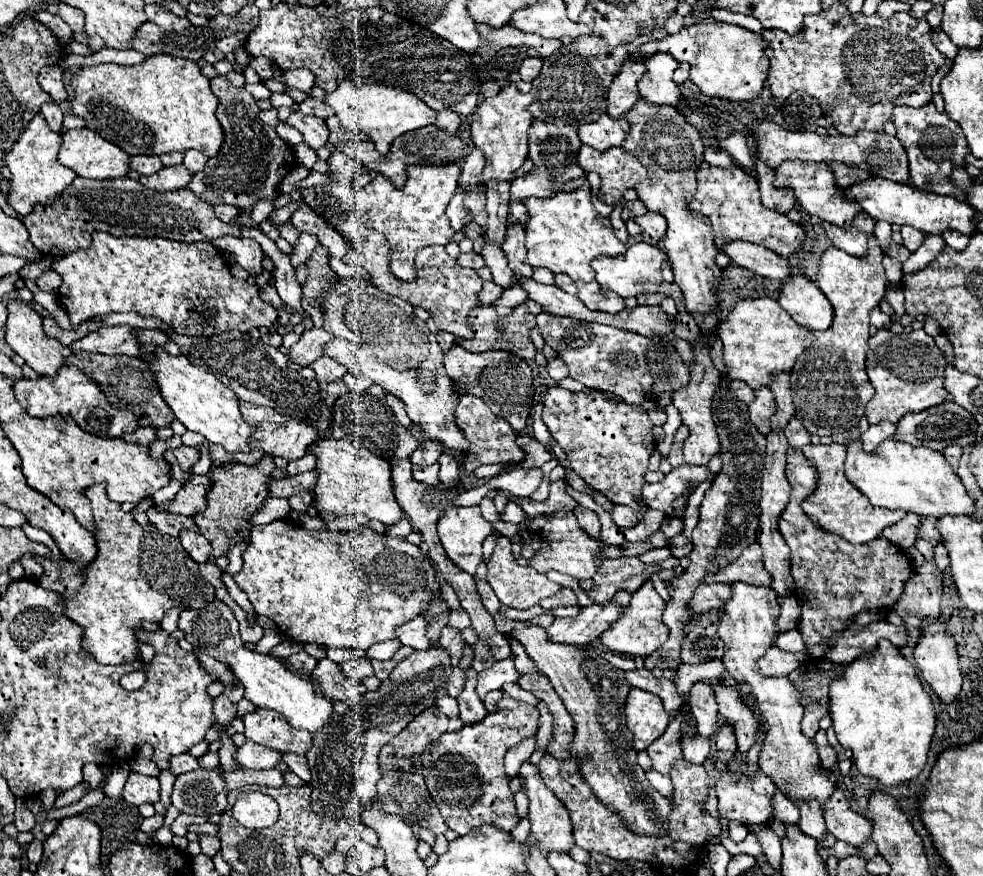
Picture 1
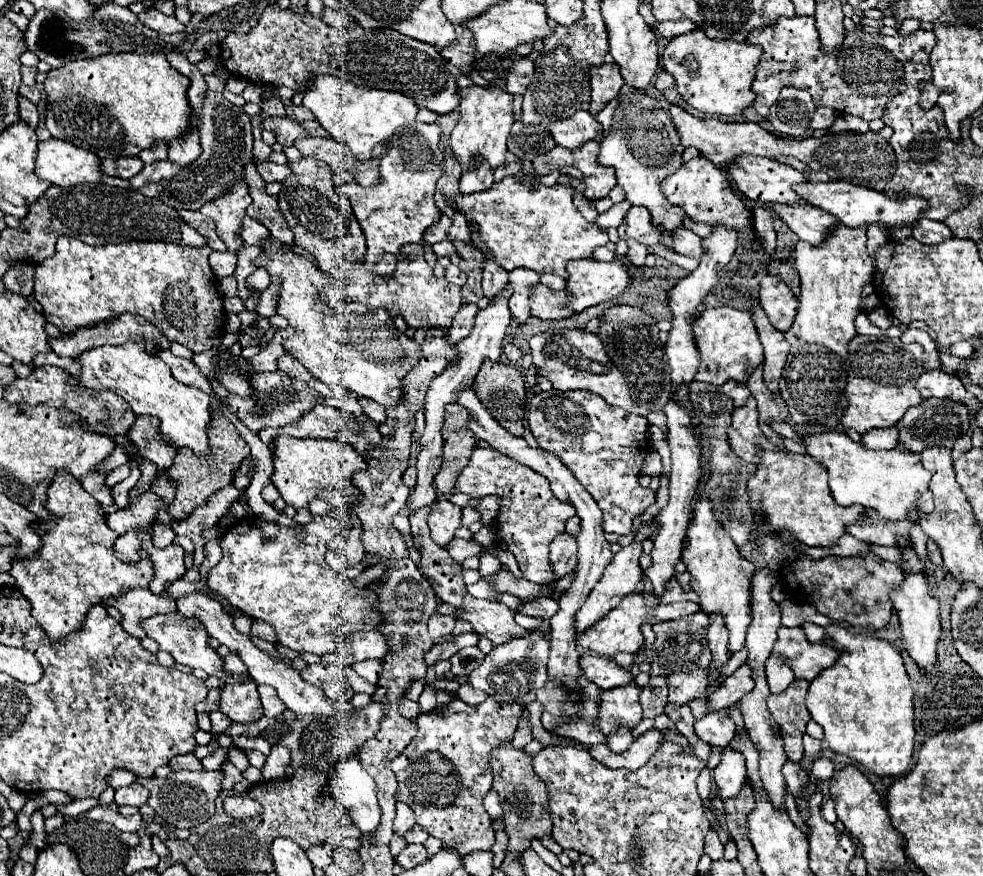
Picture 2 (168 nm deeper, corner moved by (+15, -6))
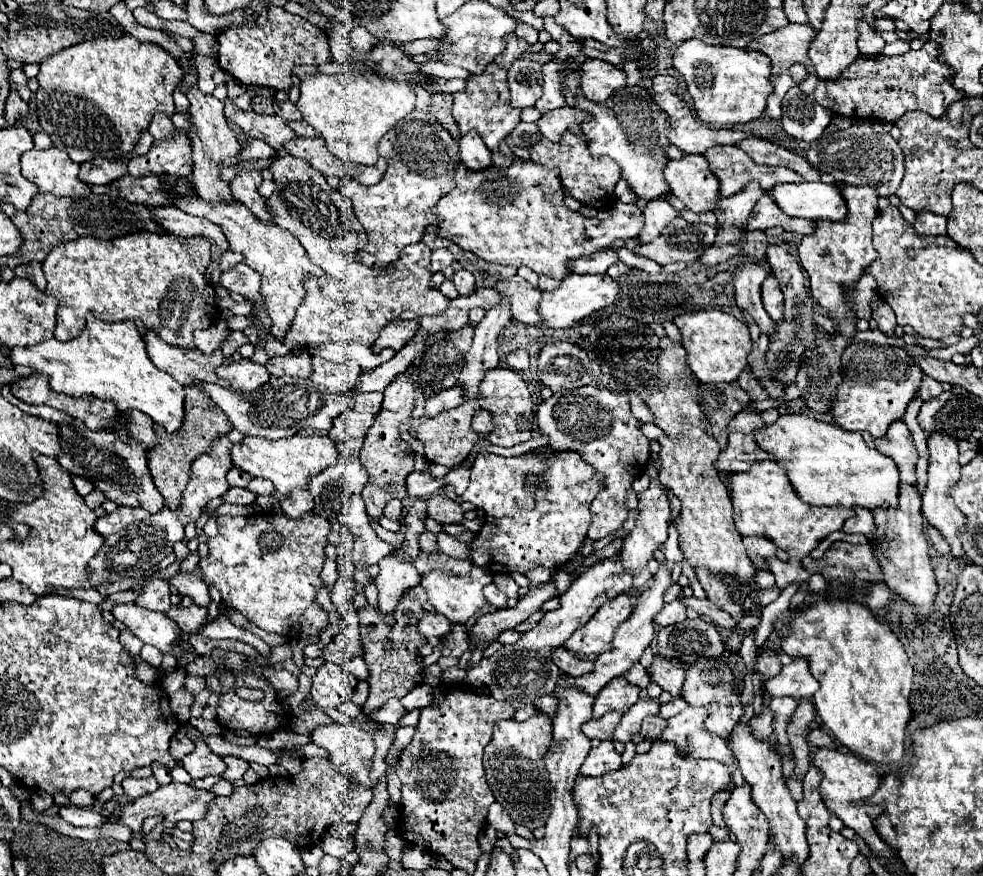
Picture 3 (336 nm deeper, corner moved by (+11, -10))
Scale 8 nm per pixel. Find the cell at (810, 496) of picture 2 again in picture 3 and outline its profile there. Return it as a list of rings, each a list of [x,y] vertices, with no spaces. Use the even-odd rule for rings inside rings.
[[[773,460],[759,462],[747,472],[729,476],[729,496],[733,502],[733,520],[741,536],[763,536],[789,556],[805,558],[821,538],[843,528],[843,522],[853,516],[853,510],[839,506],[809,506],[797,498],[787,482],[785,470]]]

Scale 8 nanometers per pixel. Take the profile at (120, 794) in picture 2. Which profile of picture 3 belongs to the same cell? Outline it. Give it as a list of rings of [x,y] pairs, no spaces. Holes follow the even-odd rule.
[[[149,776],[149,778],[125,778],[121,782],[121,786],[123,786],[123,792],[125,792],[125,796],[129,800],[137,800],[137,798],[141,798],[145,794],[151,794],[153,790],[159,788],[155,776]]]

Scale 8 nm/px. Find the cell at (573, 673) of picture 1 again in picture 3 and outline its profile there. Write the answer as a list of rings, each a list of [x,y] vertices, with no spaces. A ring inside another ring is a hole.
[[[473,566],[473,570],[465,576],[459,576],[455,572],[441,572],[441,570],[431,570],[431,572],[425,572],[421,574],[421,586],[427,590],[427,598],[429,598],[429,604],[443,616],[447,616],[449,620],[453,622],[461,622],[461,624],[467,624],[475,614],[477,614],[477,608],[483,606],[485,602],[485,596],[483,596],[483,586],[491,584],[493,582],[493,576],[477,566]]]

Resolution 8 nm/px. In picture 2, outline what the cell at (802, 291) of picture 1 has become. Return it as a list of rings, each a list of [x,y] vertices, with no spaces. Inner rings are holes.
[[[765,276],[759,284],[759,302],[769,322],[785,332],[791,328],[797,314],[797,298],[793,290],[777,276]]]

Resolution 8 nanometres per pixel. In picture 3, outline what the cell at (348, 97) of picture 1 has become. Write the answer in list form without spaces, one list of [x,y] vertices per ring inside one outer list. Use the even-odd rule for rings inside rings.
[[[352,61],[350,69],[343,74],[305,74],[299,80],[301,96],[295,106],[303,114],[303,120],[325,140],[329,152],[343,162],[373,166],[379,158],[377,144],[383,134],[387,134],[397,120],[415,110],[415,94],[405,82],[379,78],[362,62]]]

